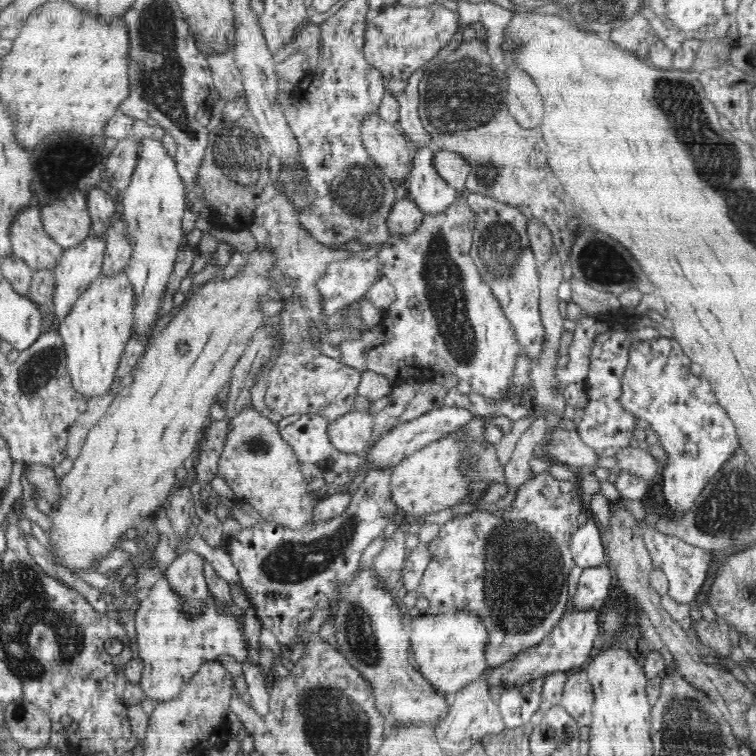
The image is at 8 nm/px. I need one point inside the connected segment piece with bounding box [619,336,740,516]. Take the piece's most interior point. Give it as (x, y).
(694, 430)

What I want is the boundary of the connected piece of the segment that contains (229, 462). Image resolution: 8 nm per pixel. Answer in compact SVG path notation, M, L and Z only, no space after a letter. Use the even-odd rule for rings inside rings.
M251 405L245 407L230 420L230 432L218 461L218 475L227 482L234 493L235 498L232 498L232 502L235 506L252 506L252 510L259 511L263 519L274 522L281 529L299 529L313 520L316 500L308 493L307 482L298 464L296 453L292 446L284 442L279 427L268 420L266 414L258 412Z

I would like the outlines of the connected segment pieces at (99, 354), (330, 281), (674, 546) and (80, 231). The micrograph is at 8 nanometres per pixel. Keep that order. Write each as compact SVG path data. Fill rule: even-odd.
M121 271L114 274L114 276L106 276L103 272L100 272L98 278L92 280L88 290L76 299L74 306L71 306L70 312L62 318L58 333L63 338L70 381L72 381L72 387L74 387L76 393L82 395L86 401L102 397L108 393L108 390L110 391L122 354L126 349L126 343L133 333L134 317L132 316L134 316L132 285L126 271Z
M356 257L331 262L326 274L316 282L322 295L324 313L331 316L346 304L362 299L370 290L372 282L382 276L385 276L384 263L380 257L368 260Z
M646 525L646 530L641 532L641 536L652 557L653 568L660 568L667 575L669 582L667 593L678 603L694 605L696 595L701 592L707 584L708 578L710 578L712 554L698 548L696 545L688 544L674 535L664 534L648 525Z
M79 190L66 200L40 208L44 230L63 249L78 246L91 233L91 218L86 210L86 198Z

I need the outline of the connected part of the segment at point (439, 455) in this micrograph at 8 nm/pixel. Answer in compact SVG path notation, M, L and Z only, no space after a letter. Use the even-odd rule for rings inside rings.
M466 428L452 435L440 438L424 448L420 448L412 456L403 458L392 470L391 498L400 508L402 517L417 520L425 514L434 514L445 508L465 502L468 498L470 481L464 471L462 460L463 440Z

